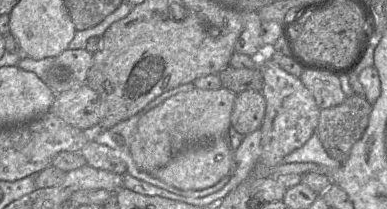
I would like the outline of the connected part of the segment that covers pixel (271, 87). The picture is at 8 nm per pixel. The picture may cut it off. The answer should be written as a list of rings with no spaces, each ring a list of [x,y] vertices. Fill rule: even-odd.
[[[267,55],[258,56],[258,69],[263,74],[261,90],[266,100],[266,111],[261,131],[261,155],[259,162],[269,168],[283,163],[285,156],[303,146],[315,132],[321,109],[312,93],[300,78],[289,74]]]

